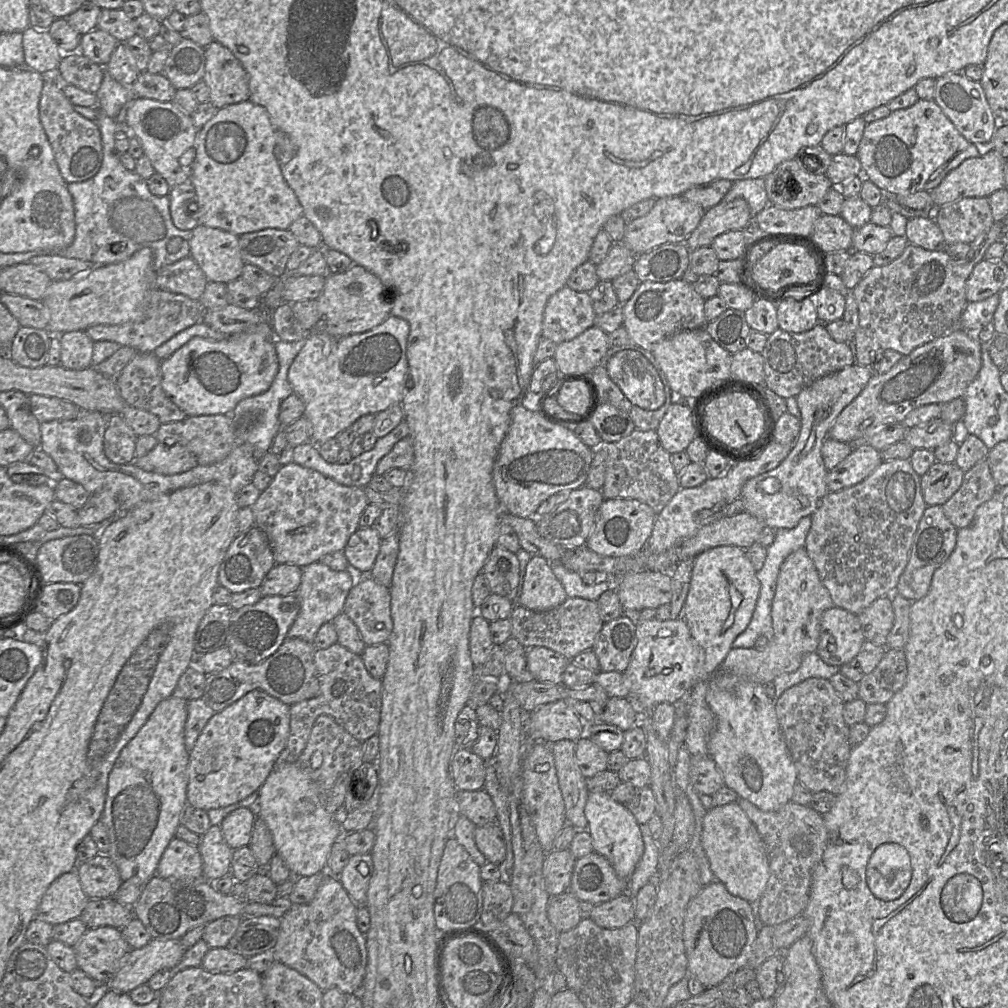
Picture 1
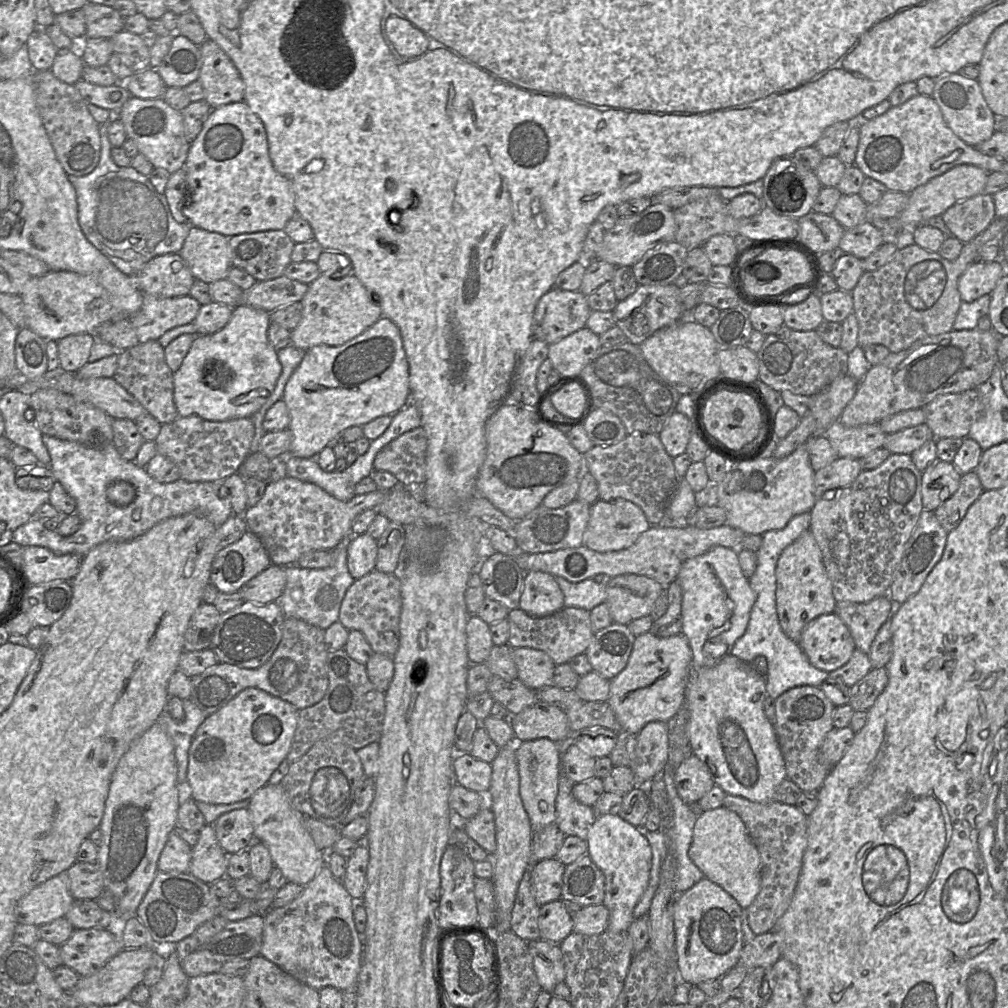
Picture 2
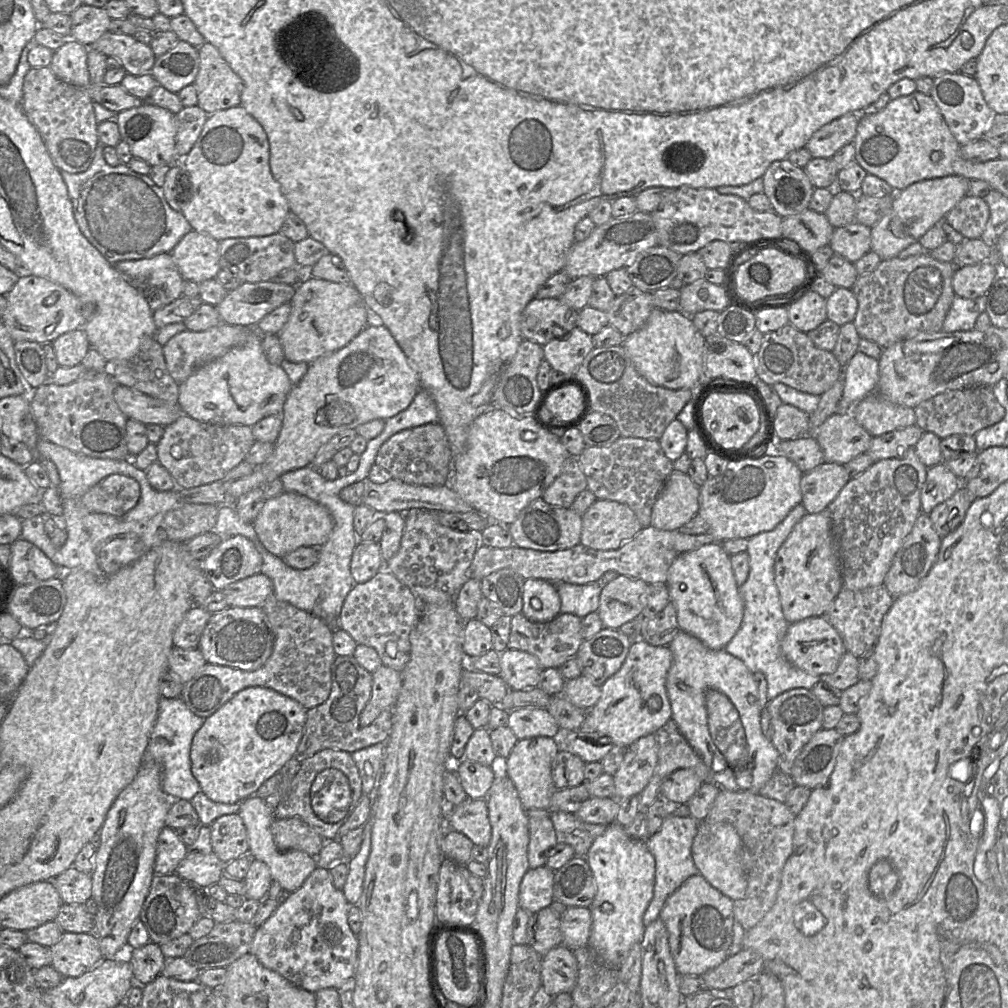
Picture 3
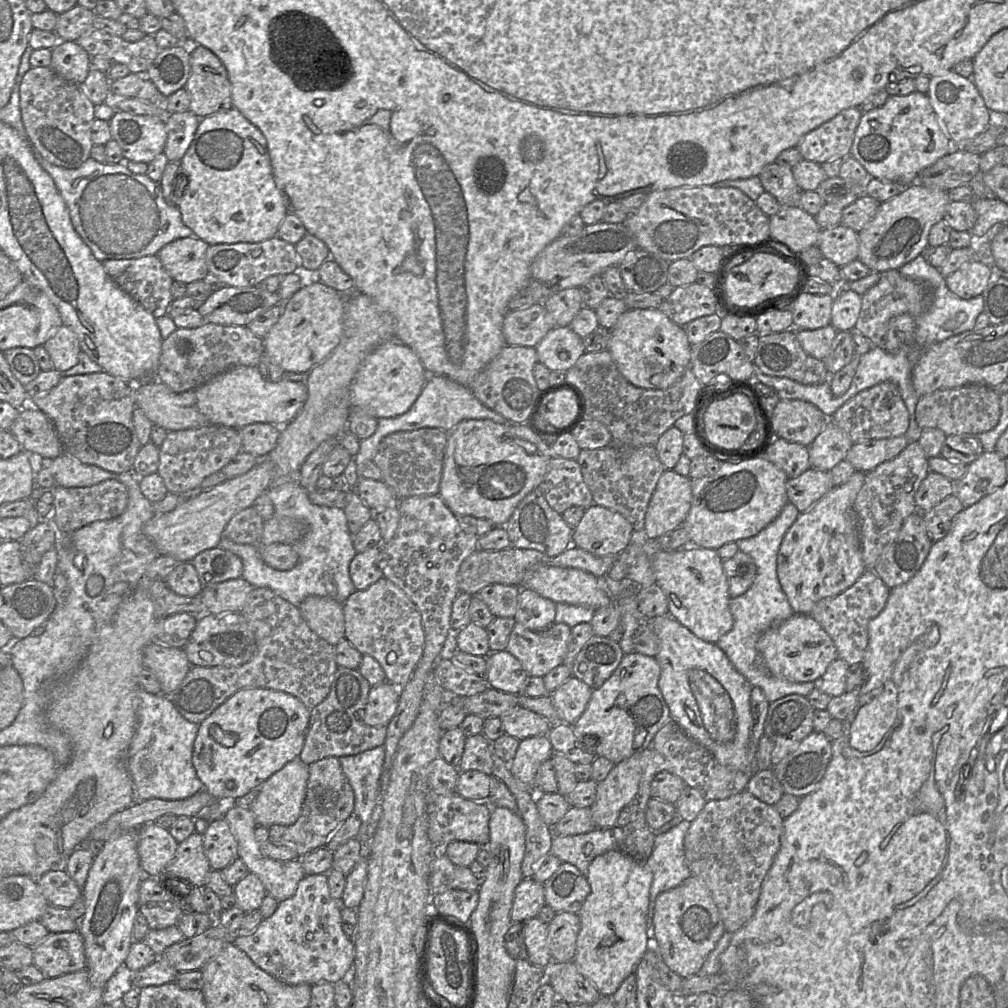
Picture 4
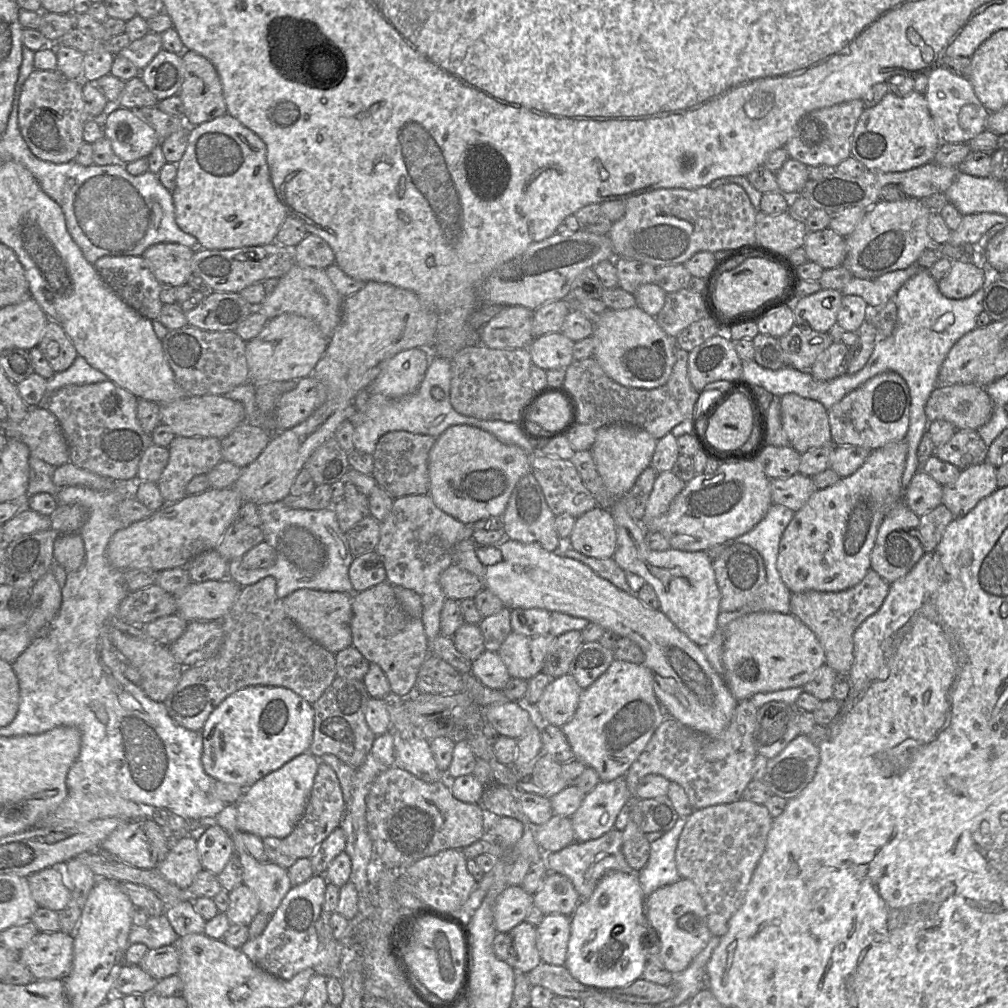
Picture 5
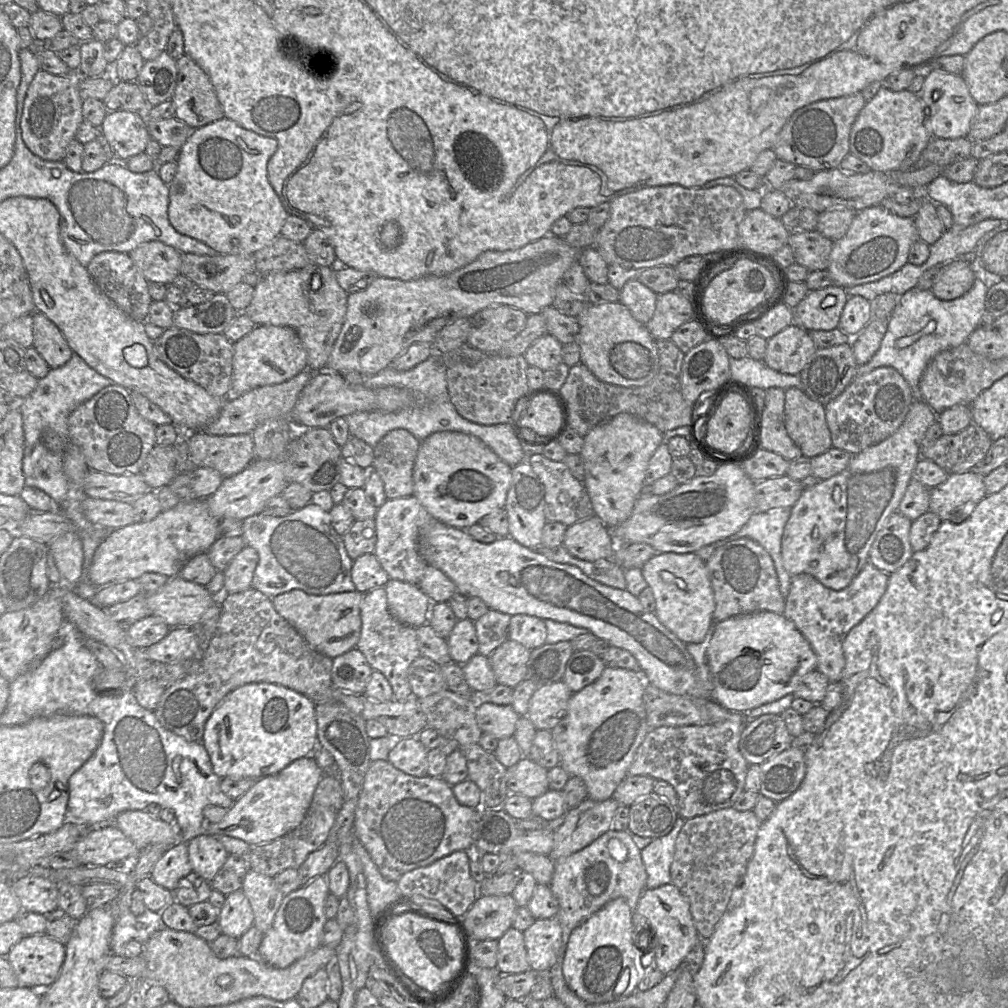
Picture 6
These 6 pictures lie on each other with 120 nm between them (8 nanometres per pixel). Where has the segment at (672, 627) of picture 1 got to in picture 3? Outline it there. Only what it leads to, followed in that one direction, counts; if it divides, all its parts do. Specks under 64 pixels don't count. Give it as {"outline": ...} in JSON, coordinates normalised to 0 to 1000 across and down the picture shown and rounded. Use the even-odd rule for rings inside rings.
{"outline":[[[636,633],[628,637],[616,663],[596,681],[593,696],[582,705],[572,725],[602,730],[608,739],[619,742],[638,730],[649,728],[667,711],[661,684],[667,653],[663,641],[648,641]]]}

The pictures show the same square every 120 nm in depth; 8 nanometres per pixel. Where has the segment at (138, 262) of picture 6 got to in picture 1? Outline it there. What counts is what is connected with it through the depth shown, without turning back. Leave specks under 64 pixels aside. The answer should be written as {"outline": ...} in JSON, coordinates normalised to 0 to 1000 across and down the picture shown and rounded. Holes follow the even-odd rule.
{"outline":[[[195,223],[188,238],[190,255],[206,280],[225,282],[239,275],[243,263],[237,247],[237,234],[228,230]]]}

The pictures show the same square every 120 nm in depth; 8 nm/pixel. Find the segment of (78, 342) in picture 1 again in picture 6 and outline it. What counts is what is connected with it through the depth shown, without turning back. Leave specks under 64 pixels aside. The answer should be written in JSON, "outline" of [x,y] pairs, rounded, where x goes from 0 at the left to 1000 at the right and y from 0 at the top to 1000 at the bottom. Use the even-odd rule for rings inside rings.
{"outline":[[[38,309],[32,311],[32,315],[32,344],[37,347],[50,366],[63,362],[70,355],[72,348],[59,325]]]}

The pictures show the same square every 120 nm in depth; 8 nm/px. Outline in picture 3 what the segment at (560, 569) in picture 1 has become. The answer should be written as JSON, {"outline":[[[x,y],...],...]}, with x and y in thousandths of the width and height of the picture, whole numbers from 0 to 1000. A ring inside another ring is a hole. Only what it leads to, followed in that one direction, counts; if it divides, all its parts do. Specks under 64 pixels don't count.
{"outline":[[[561,577],[552,579],[557,596],[556,607],[569,609],[577,614],[592,606],[597,581],[593,577],[580,580]]]}

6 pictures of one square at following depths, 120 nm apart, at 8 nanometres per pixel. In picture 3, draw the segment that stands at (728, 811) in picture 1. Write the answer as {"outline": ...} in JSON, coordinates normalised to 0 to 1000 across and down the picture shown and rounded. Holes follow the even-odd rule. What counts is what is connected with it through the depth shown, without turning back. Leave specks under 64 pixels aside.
{"outline":[[[693,815],[686,845],[692,867],[705,879],[726,894],[734,893],[739,889],[741,870],[737,858],[738,840],[734,829],[725,817]]]}

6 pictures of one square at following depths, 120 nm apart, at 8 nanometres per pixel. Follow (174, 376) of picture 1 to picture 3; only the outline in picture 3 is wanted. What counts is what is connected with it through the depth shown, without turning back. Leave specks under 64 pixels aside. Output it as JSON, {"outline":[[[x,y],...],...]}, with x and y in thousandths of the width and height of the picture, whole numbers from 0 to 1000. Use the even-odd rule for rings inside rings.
{"outline":[[[253,326],[248,337],[238,345],[231,345],[220,354],[194,366],[178,381],[177,403],[181,411],[207,421],[251,423],[257,417],[270,412],[280,412],[284,395],[291,381],[278,362],[269,361],[260,345],[260,332]]]}

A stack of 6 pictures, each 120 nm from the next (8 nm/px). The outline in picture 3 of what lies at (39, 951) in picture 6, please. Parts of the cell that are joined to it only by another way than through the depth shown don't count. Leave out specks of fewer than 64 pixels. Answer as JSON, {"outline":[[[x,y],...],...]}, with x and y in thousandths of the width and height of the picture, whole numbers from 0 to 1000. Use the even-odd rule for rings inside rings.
{"outline":[[[63,925],[60,934],[50,939],[52,946],[51,958],[63,969],[78,969],[91,962],[103,952],[96,931],[90,926]]]}

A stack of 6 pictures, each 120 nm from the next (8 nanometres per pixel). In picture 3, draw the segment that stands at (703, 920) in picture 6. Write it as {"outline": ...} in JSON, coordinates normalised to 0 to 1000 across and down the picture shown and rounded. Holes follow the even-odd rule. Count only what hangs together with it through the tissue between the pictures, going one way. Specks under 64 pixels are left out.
{"outline":[[[714,784],[697,813],[701,816],[725,817],[736,833],[741,881],[739,889],[727,895],[727,906],[739,925],[750,919],[770,894],[777,860],[787,844],[789,811],[778,797],[768,793],[742,786]]]}

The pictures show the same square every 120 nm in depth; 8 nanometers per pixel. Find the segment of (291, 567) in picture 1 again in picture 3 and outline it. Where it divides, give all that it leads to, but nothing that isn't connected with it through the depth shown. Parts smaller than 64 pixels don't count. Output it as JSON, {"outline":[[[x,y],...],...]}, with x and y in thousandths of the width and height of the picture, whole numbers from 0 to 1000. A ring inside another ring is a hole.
{"outline":[[[260,568],[241,573],[220,585],[226,602],[258,601],[271,587],[269,575]]]}

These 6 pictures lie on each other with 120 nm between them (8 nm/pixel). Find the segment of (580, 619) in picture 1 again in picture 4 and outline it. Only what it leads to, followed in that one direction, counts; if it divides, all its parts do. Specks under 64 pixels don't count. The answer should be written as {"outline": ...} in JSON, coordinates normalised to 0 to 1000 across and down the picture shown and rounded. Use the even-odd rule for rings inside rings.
{"outline":[[[512,617],[501,645],[516,656],[524,671],[539,672],[559,658],[565,630],[566,622],[560,618],[529,626]]]}

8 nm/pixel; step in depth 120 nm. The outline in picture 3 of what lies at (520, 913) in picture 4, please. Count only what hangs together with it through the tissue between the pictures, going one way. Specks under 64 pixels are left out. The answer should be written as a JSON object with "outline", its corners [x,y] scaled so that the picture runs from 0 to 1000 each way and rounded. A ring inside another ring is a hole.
{"outline":[[[541,858],[530,862],[525,861],[516,877],[516,901],[530,907],[550,894],[550,865]]]}

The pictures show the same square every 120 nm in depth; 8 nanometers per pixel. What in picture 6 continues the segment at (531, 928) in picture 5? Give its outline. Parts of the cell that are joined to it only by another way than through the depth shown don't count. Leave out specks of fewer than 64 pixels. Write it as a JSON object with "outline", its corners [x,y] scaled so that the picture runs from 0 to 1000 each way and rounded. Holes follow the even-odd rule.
{"outline":[[[507,920],[494,933],[492,959],[499,966],[513,966],[527,961],[519,925]]]}

